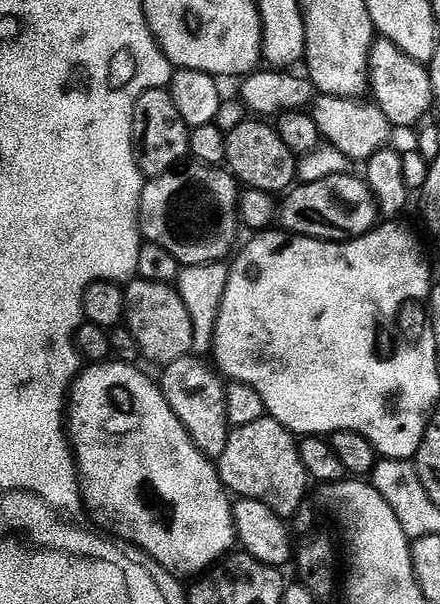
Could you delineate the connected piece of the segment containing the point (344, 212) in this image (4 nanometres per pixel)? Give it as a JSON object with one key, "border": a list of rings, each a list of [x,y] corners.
{"border":[[[353,172],[328,175],[316,183],[295,184],[285,194],[280,205],[280,225],[287,233],[299,237],[314,237],[317,241],[349,241],[363,237],[379,224],[378,203],[370,184]]]}

